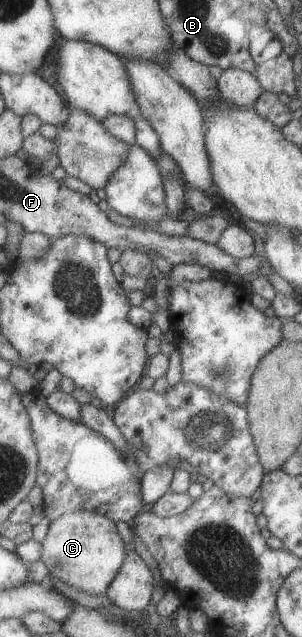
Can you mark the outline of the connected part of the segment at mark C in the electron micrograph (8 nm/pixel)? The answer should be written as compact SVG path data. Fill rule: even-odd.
M87 510L65 512L49 522L47 535L40 546L40 562L47 568L48 575L87 594L101 596L106 595L107 586L121 568L127 549L115 523Z

